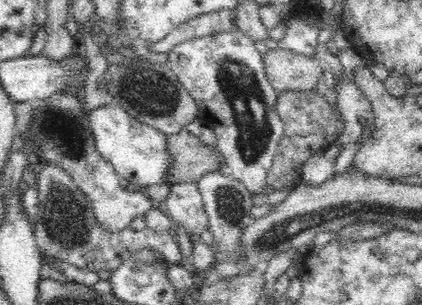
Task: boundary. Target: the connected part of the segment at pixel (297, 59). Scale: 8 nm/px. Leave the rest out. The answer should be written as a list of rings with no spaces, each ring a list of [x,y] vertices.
[[[277,47],[262,54],[264,72],[277,91],[312,90],[322,79],[323,65],[318,59]]]

